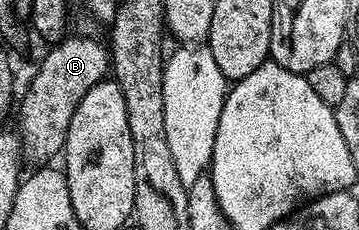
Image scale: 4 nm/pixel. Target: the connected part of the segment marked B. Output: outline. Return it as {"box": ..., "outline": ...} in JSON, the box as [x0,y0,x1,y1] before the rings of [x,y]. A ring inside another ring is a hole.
{"box":[17,36,109,163],"outline":[[[64,36],[63,40],[56,41],[50,46],[51,49],[43,57],[43,62],[39,65],[39,70],[35,73],[35,78],[31,81],[31,86],[27,89],[27,94],[23,97],[23,102],[18,102],[19,125],[17,132],[21,138],[23,146],[23,157],[26,160],[39,161],[35,163],[47,163],[50,157],[58,158],[63,151],[63,144],[67,141],[69,123],[73,123],[73,111],[81,99],[99,81],[104,80],[109,73],[109,49],[106,44],[94,41],[91,37],[71,37]]]}

